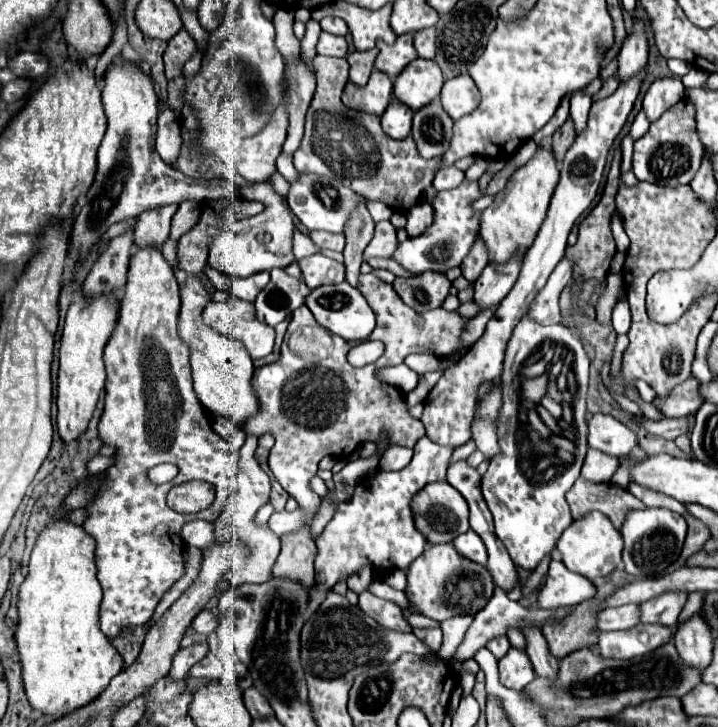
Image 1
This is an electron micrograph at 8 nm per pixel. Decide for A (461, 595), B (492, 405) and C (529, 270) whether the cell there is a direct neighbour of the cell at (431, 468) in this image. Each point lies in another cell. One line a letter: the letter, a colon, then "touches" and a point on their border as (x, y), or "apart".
A: touches (416, 558)
B: apart
C: touches (439, 443)

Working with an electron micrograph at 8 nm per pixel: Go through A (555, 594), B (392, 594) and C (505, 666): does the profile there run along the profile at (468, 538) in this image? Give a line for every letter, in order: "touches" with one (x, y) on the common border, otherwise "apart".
A: apart
B: apart
C: apart

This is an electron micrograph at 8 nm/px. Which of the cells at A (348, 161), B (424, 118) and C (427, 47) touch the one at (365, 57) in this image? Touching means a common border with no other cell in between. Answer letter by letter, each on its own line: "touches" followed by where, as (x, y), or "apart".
A: touches (348, 68)
B: apart
C: apart

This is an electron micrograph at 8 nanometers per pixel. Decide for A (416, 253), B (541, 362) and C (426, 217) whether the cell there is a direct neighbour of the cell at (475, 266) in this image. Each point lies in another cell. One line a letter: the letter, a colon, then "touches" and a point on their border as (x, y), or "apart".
A: touches (469, 250)
B: apart
C: apart

